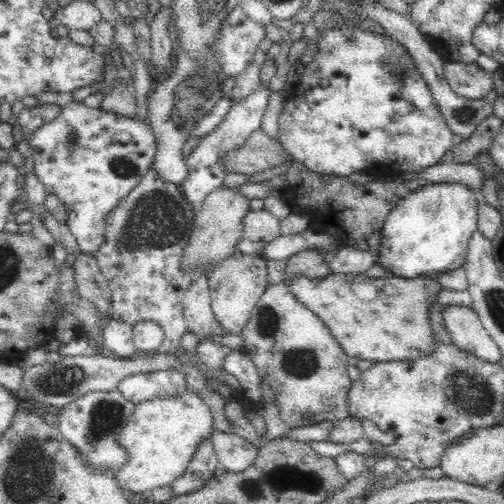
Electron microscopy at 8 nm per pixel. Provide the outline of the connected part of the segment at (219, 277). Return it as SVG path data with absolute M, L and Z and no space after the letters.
M237 250L207 274L212 311L226 333L240 333L251 311L262 297L267 279L267 259L262 254L244 254Z

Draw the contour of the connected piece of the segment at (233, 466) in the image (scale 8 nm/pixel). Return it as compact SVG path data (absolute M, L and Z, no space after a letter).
M215 430L211 434L215 454L218 455L221 467L228 472L246 470L258 455L259 450L246 439L233 434Z

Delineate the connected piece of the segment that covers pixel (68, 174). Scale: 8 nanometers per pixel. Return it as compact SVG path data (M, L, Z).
M80 102L64 105L60 114L38 127L28 145L32 147L34 169L46 194L58 196L68 207L66 225L82 253L96 254L105 239L105 220L118 202L148 172L157 140L149 121L126 118Z

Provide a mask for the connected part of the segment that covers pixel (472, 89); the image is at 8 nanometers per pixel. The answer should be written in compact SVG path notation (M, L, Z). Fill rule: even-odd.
M445 61L442 75L450 85L450 88L460 97L469 100L478 100L486 96L493 88L492 75L478 66L478 63L464 64L461 62Z

